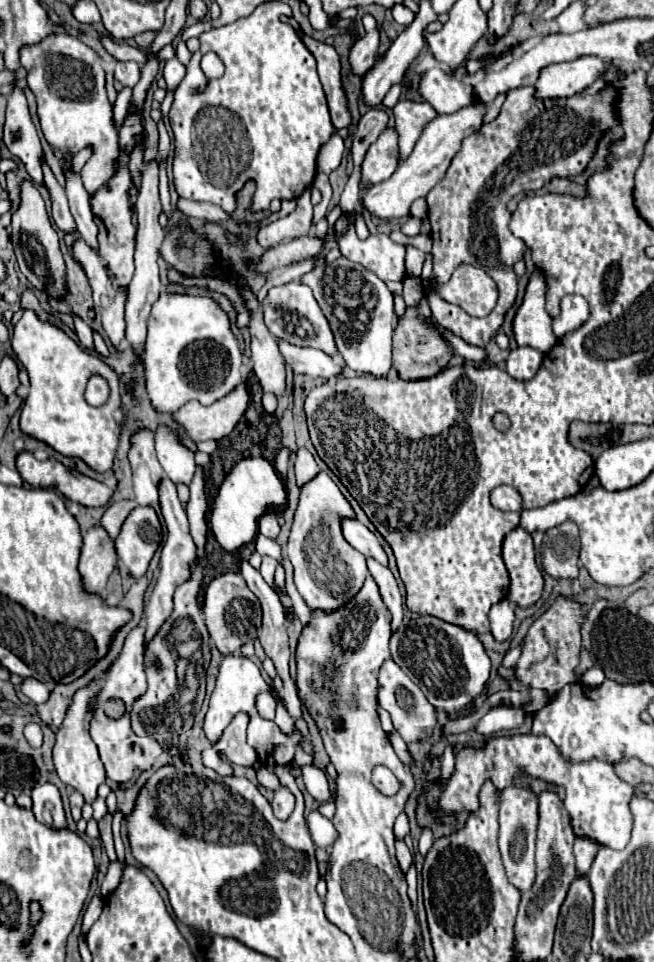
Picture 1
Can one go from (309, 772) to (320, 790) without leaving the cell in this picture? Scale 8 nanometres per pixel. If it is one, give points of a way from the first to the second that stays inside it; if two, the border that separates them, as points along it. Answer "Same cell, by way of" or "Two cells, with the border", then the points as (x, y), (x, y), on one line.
Same cell, by way of (315, 781)

